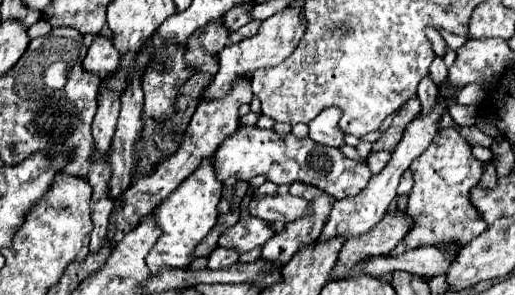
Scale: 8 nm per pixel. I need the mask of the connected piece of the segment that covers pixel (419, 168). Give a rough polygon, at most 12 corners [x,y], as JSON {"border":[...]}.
{"border":[[457,127],[411,163],[411,229],[389,255],[465,247],[487,229],[469,203],[485,163]]}

